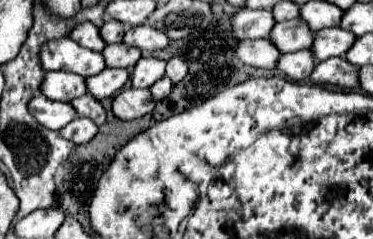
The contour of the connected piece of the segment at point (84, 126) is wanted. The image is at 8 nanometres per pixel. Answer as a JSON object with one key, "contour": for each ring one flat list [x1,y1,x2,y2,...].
{"contour":[[77,117,77,119,73,119,69,125,65,125,59,133,61,133,65,139,73,141,75,145,81,145,81,143,89,143,89,141,99,133,99,127,97,127,91,119]]}

